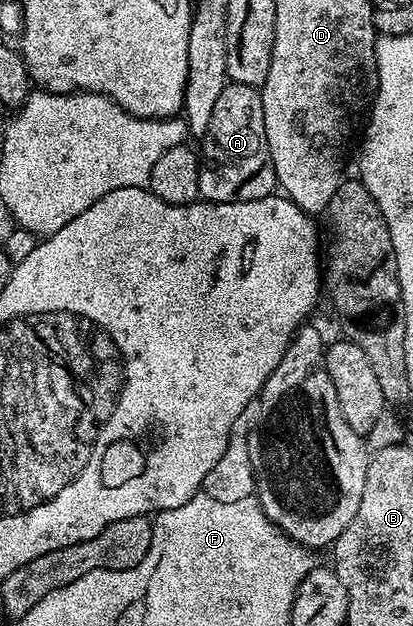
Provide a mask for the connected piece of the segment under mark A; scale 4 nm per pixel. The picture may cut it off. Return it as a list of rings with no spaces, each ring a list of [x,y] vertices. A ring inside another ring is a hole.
[[[229,82],[218,96],[208,131],[202,136],[204,155],[200,159],[200,199],[210,203],[258,201],[277,190],[274,165],[270,161],[270,145],[266,145],[266,121],[262,117],[262,97],[250,85]]]

